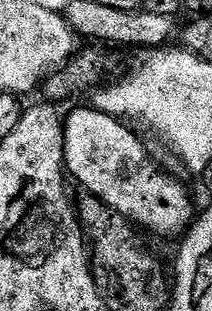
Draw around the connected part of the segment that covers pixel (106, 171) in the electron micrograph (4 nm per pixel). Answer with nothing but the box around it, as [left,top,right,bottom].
[64,106,195,237]

